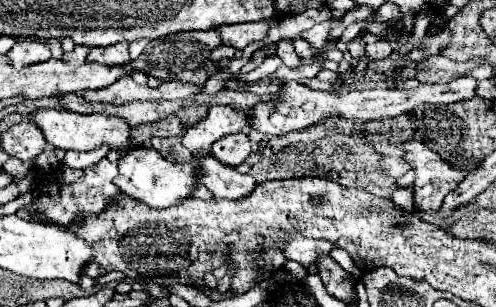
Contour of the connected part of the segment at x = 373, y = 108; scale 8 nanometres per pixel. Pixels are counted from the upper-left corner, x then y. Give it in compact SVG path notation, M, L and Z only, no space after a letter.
M459 76L453 78L447 84L419 84L413 90L363 90L363 92L347 92L347 94L335 94L335 92L319 92L313 88L307 88L297 82L285 82L281 88L281 96L271 102L257 104L249 110L249 124L261 134L271 136L283 136L289 132L305 130L313 124L319 124L325 118L337 116L337 118L357 118L357 120L381 120L381 118L395 118L399 114L409 114L415 110L415 106L431 102L431 104L451 104L459 100L469 100L475 96L477 80L471 76Z

